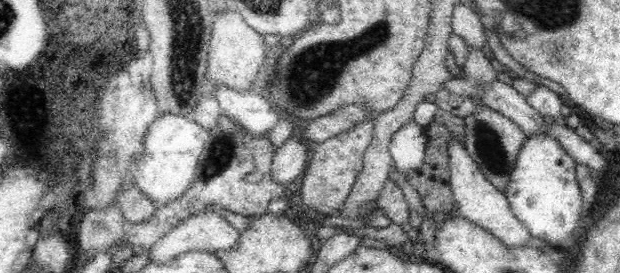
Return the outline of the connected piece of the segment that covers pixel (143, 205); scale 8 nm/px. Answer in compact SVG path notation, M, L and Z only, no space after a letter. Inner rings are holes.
M134 182L125 184L116 199L126 226L144 223L152 217L156 209L156 206L141 193Z

